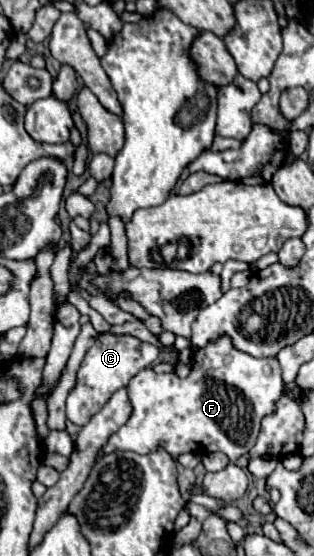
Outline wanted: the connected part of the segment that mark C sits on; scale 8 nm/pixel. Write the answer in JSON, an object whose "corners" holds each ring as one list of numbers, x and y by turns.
{"corners":[[99,334,97,342,89,348,79,374,77,374,77,386,73,388,73,392,67,398,67,418,73,424,85,426,89,422,89,418,93,414,97,414,103,404,111,398,113,392,117,392,119,388,125,388,127,382,143,368,147,368,149,364,155,362,155,358,159,356,159,348,143,342,135,336,111,336,111,334]]}

